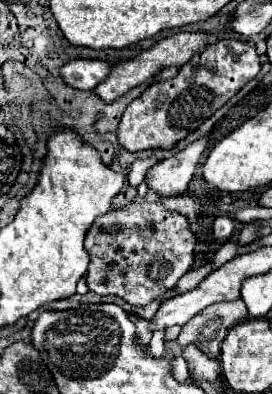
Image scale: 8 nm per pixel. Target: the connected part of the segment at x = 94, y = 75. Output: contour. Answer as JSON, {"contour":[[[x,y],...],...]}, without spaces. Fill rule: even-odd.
{"contour":[[[73,60],[61,68],[61,78],[65,84],[77,90],[93,90],[97,82],[109,74],[111,64],[103,60]]]}

